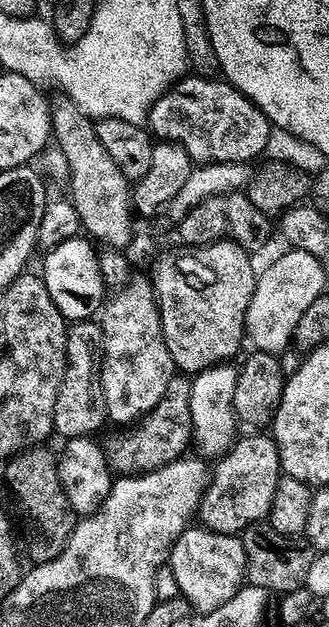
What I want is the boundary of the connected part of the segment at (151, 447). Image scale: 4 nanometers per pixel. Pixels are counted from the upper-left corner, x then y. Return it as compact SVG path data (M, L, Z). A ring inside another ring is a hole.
M173 373L168 376L166 393L162 401L147 415L139 420L138 425L131 428L129 435L124 435L116 444L113 445L112 451L107 452L108 465L112 468L117 476L126 475L145 475L147 471L158 469L174 459L179 459L189 450L188 442L193 442L194 432L192 429L192 414L190 413L190 393L192 392L192 380L187 374Z

